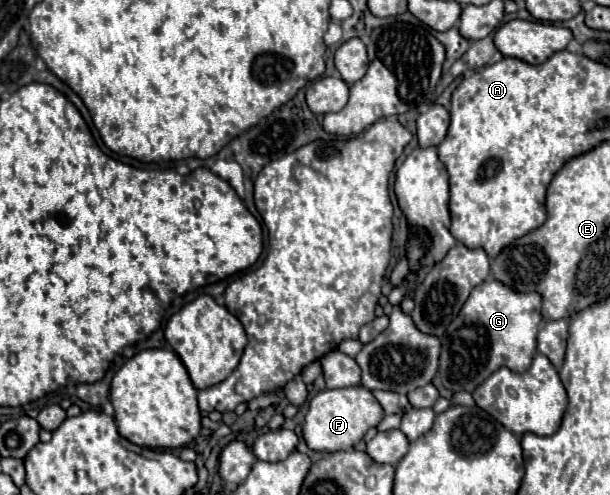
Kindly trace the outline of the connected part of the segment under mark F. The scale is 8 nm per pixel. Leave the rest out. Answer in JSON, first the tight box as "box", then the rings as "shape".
{"box":[304,385,384,451],"shape":[[[364,385],[346,387],[346,389],[324,389],[310,399],[306,423],[304,423],[304,441],[314,451],[342,451],[354,447],[362,441],[364,433],[370,427],[376,427],[384,417],[384,409],[376,403],[372,391]]]}

